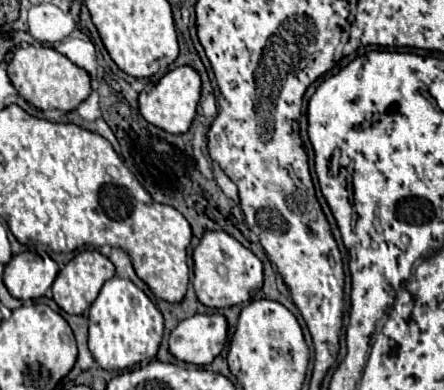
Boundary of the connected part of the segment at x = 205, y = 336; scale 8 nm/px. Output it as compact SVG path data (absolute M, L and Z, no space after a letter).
M194 314L170 334L170 352L188 364L210 364L226 344L228 322L222 314Z

